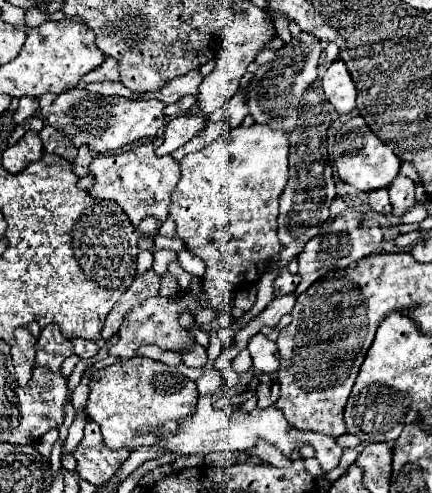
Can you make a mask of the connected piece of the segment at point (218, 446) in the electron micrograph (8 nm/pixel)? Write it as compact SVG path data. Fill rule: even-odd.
M212 395L199 396L195 414L191 418L185 418L185 422L179 424L177 434L163 434L163 438L157 442L169 452L177 454L209 454L209 452L247 452L257 446L259 440L269 442L277 450L281 450L287 458L291 458L293 450L301 450L301 446L311 444L315 448L315 458L321 464L321 470L329 472L339 465L343 454L341 447L333 436L325 436L311 430L293 430L289 422L285 422L285 416L275 406L269 408L253 408L251 412L237 410L233 416L227 416L223 408L213 406Z

